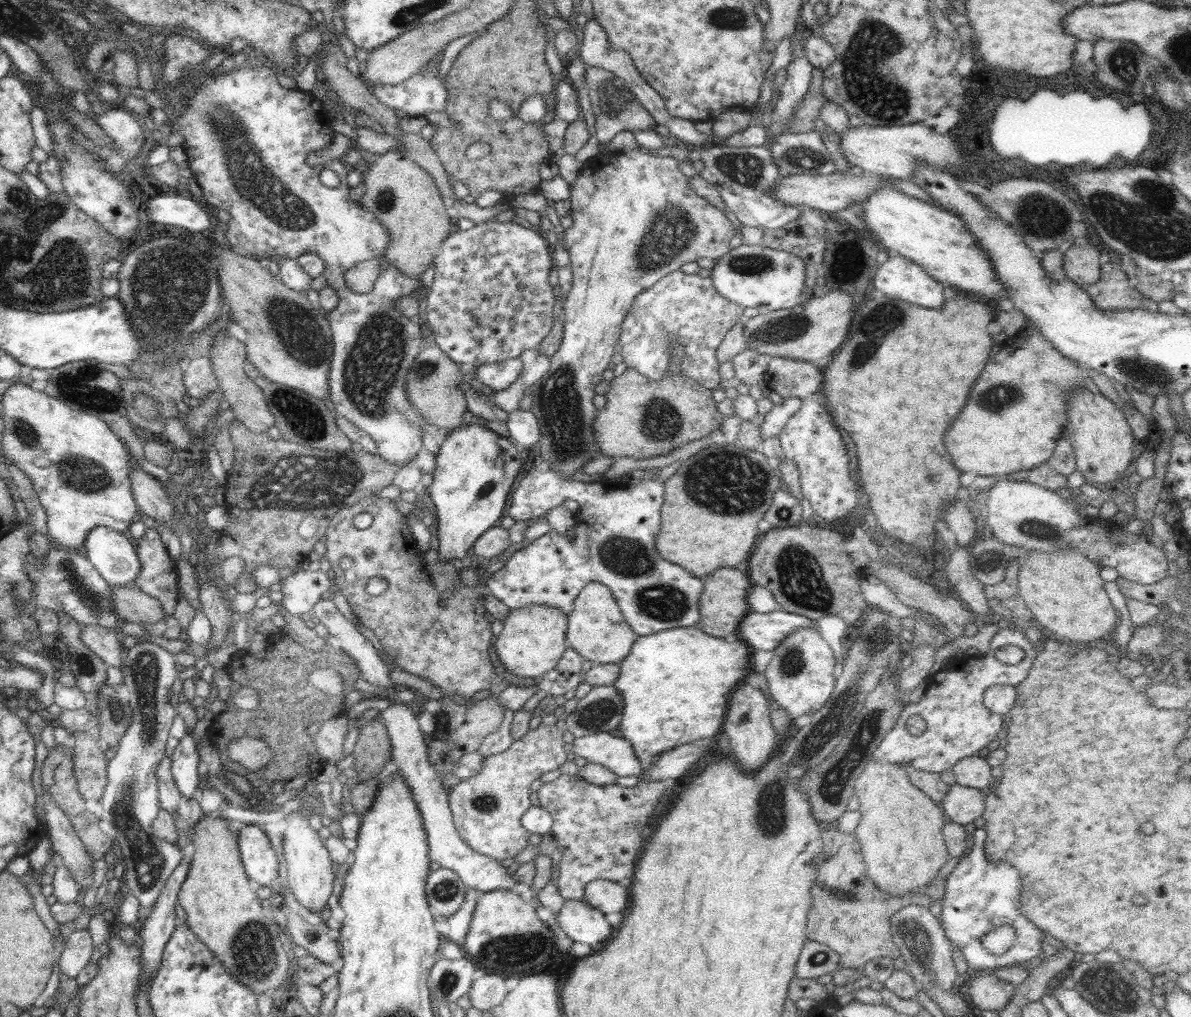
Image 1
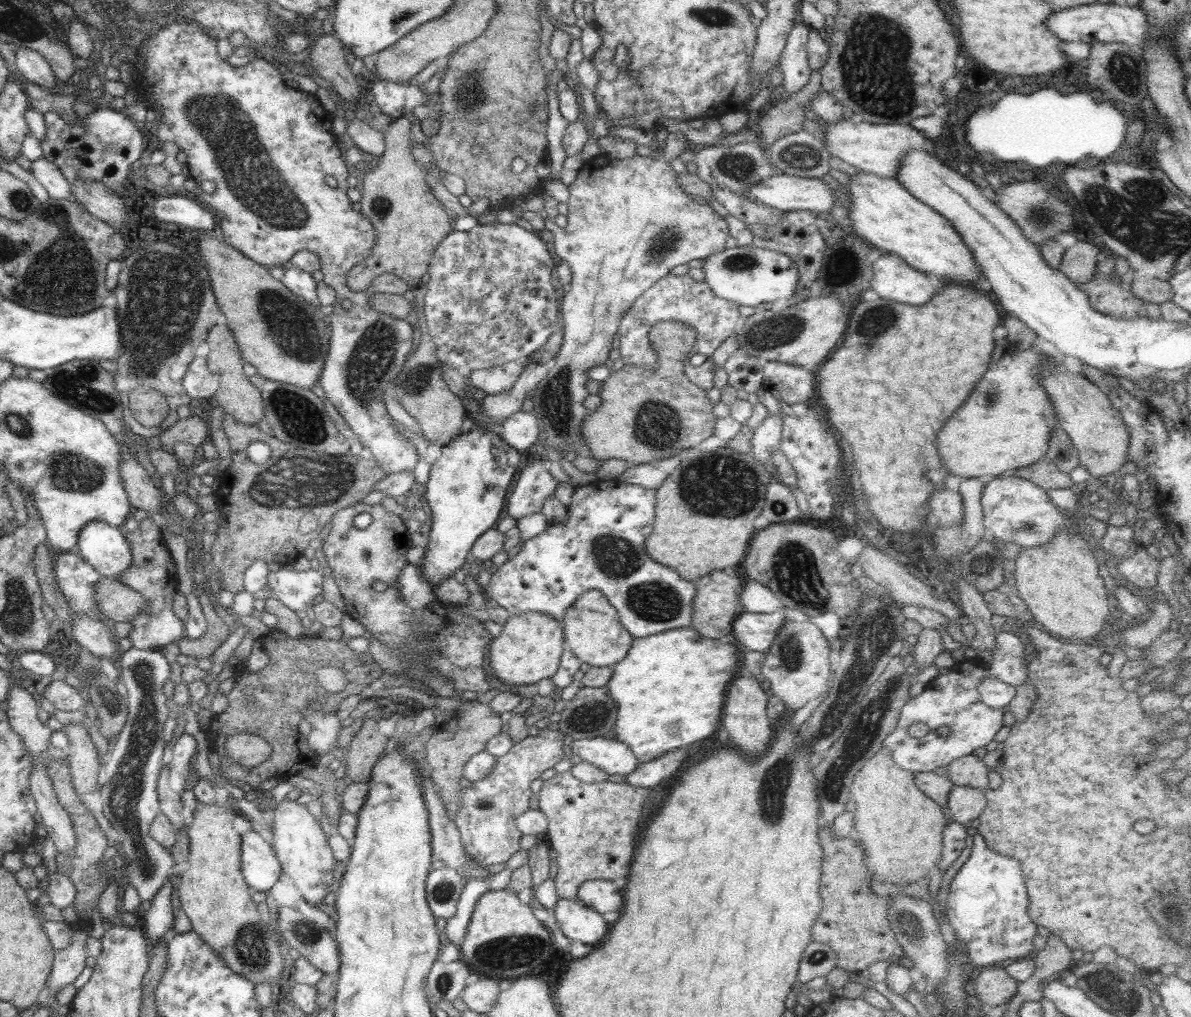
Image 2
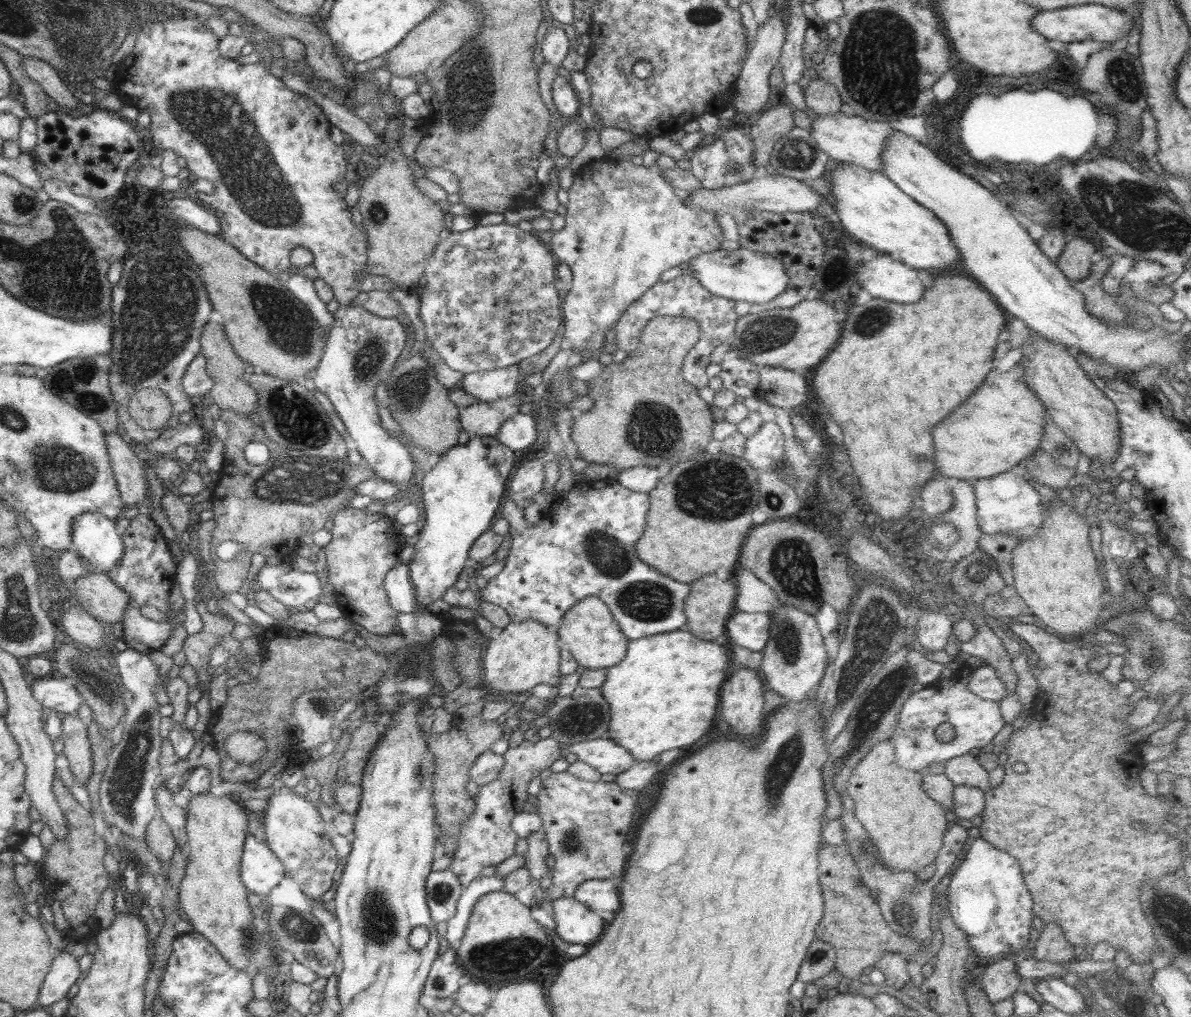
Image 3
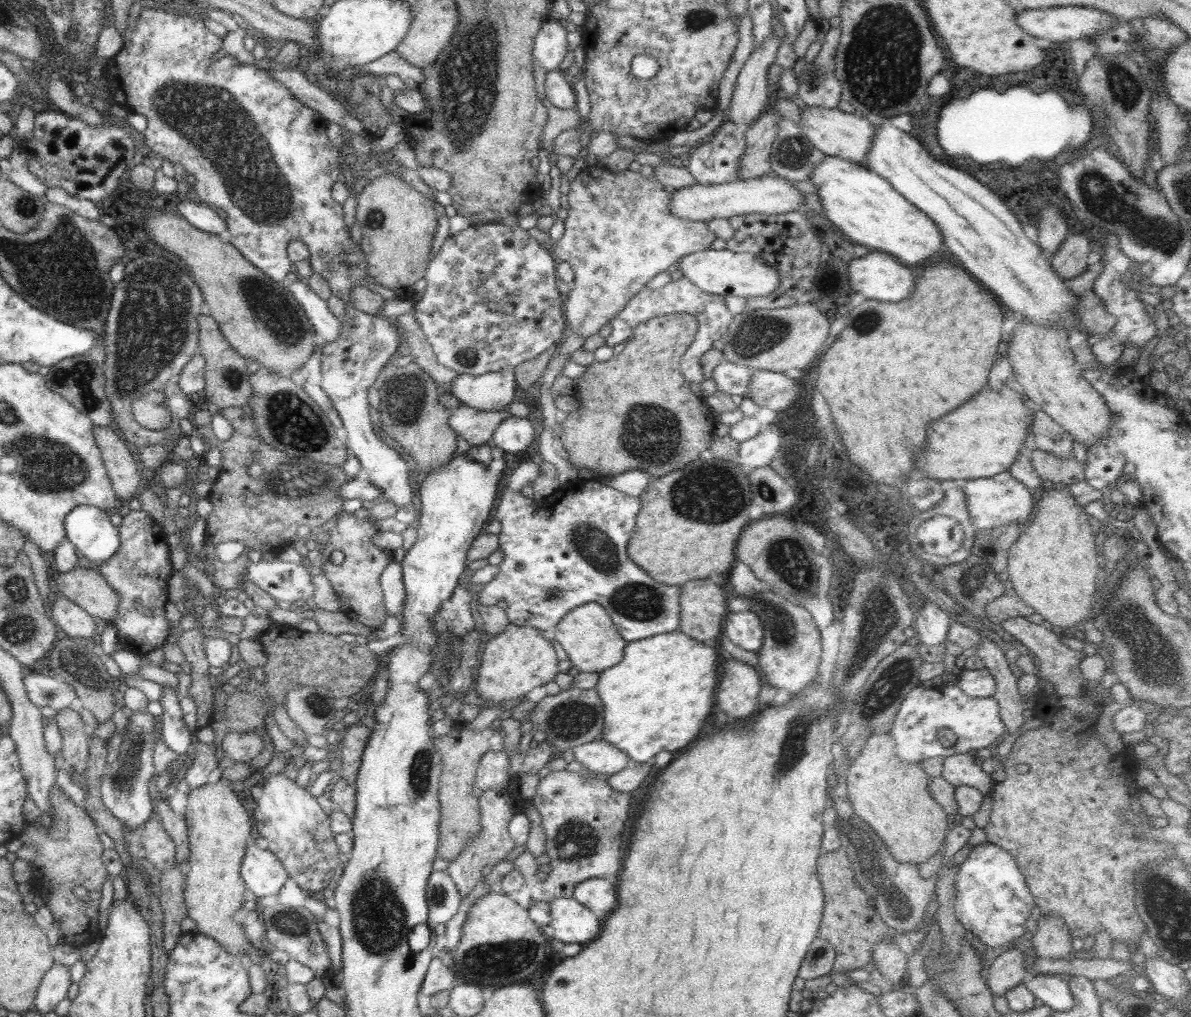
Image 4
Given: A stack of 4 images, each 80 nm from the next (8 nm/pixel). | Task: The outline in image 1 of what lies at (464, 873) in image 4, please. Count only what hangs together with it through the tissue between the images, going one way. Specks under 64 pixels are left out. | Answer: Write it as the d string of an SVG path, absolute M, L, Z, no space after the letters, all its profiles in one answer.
M541 723L515 740L503 753L485 756L482 770L448 789L453 823L460 839L472 850L503 861L514 858L529 846L530 831L522 826L521 816L531 807L532 782L545 772L559 769L568 760L562 739L564 729Z

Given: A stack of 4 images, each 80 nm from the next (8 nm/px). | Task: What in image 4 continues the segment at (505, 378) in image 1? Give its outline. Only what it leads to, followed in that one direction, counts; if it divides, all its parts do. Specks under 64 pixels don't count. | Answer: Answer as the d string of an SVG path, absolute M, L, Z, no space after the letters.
M512 369L481 376L460 375L448 392L462 405L476 410L505 410L516 394L516 378Z

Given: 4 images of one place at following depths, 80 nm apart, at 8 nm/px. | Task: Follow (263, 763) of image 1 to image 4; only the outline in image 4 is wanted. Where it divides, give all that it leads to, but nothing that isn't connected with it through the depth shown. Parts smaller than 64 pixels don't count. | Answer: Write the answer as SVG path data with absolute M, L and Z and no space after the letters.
M229 731L221 743L228 758L238 762L246 762L260 754L264 743L261 735L246 731Z

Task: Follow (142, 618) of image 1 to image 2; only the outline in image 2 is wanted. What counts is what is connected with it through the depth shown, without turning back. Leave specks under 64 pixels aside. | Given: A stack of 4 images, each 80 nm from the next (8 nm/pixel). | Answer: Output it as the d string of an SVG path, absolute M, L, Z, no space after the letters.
M102 577L93 591L99 611L110 623L131 621L147 605L144 596L118 579Z

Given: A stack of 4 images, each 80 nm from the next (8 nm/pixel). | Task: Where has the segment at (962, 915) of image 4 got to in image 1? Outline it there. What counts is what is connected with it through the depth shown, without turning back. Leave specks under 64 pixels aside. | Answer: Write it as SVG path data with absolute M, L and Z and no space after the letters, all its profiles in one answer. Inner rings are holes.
M978 828L978 830L973 832L970 850L966 853L966 856L963 856L964 858L961 858L961 862L945 881L946 895L941 903L942 913L940 915L943 920L943 929L950 942L960 948L968 966L976 971L987 971L988 969L1018 965L1030 968L1040 958L1045 956L1040 944L1044 941L1043 930L1040 930L1030 919L1020 914L1018 907L1020 907L1020 890L1022 889L1021 876L1012 864L1008 864L1008 862L998 862L996 864L996 862L990 862L986 858L986 854L984 854L985 838L986 832L983 828ZM1003 924L1009 924L1015 928L1017 939L1014 946L1009 948L1004 954L995 955L985 948L981 938Z

